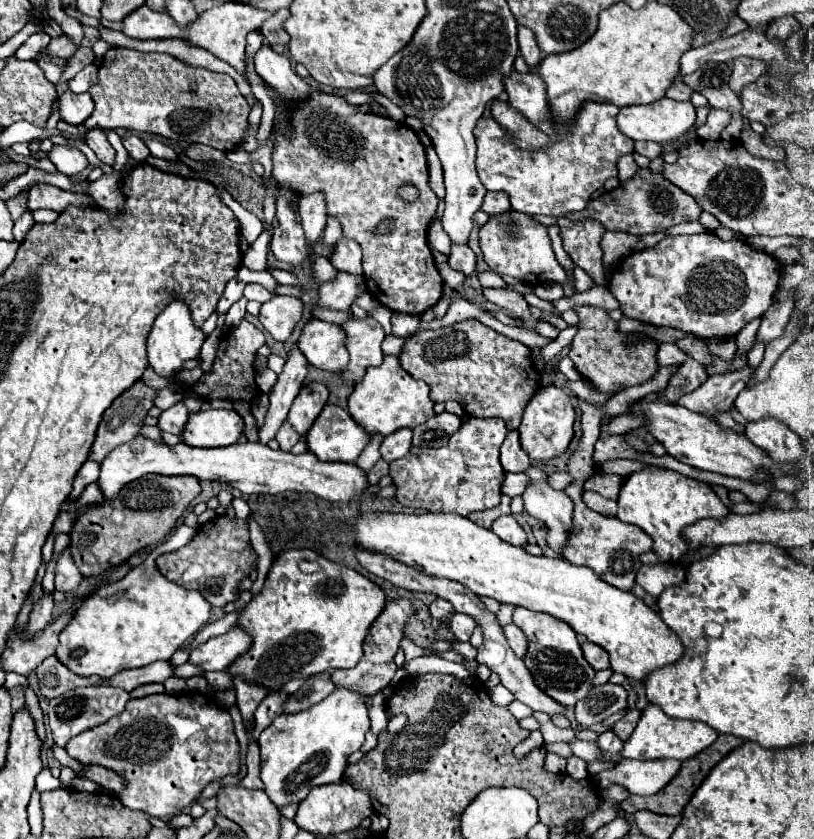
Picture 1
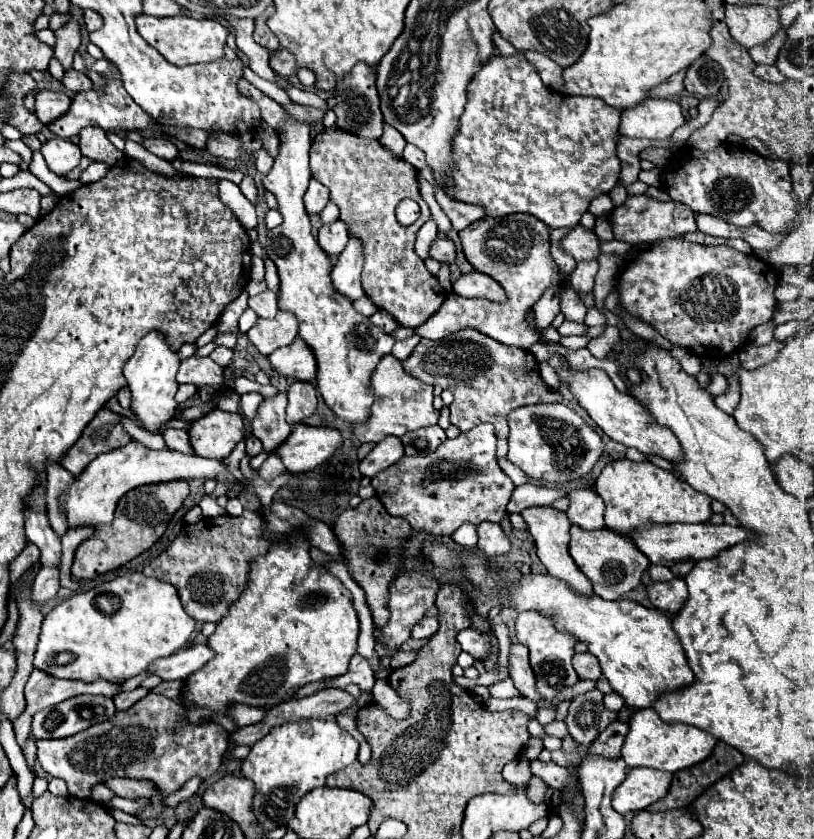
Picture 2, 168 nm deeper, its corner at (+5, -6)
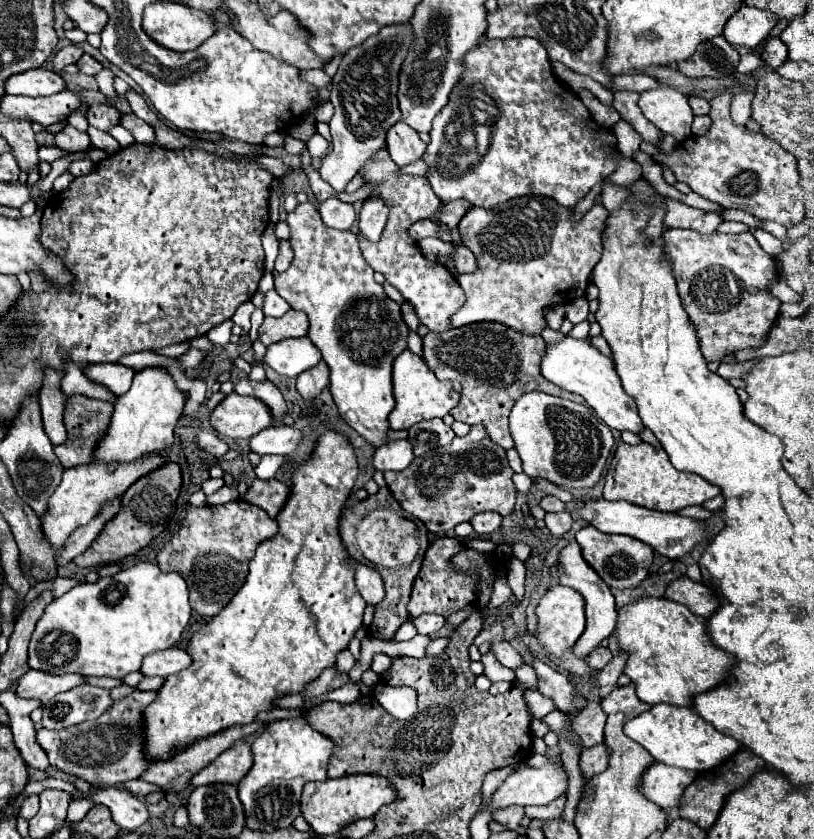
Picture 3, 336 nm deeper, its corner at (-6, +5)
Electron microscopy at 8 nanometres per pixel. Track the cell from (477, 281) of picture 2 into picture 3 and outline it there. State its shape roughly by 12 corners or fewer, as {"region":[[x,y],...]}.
{"region":[[457,246],[455,266],[459,274],[477,270],[477,258],[469,248]]}

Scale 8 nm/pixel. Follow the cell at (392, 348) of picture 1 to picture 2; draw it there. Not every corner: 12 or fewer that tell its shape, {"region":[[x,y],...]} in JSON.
{"region":[[420,337],[396,341],[392,355],[404,361],[414,351]]}

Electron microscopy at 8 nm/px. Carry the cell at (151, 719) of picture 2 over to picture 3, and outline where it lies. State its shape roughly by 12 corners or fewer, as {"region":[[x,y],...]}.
{"region":[[133,692],[93,722],[37,730],[51,766],[91,786],[139,778],[143,712]]}

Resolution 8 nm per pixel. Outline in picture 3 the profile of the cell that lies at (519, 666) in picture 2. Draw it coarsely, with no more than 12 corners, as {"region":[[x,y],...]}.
{"region":[[533,656],[537,690],[553,698],[557,710],[583,710],[569,678]]}

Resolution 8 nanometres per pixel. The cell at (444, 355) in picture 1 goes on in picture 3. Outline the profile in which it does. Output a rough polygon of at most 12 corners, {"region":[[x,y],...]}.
{"region":[[477,322],[423,338],[423,360],[461,384],[451,416],[513,448],[527,392],[581,396],[541,376],[541,336]]}

